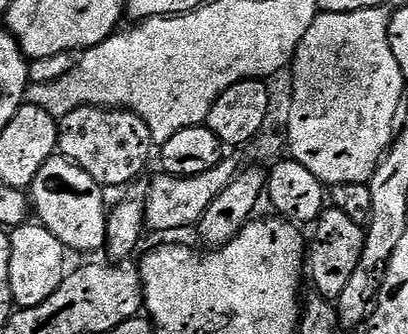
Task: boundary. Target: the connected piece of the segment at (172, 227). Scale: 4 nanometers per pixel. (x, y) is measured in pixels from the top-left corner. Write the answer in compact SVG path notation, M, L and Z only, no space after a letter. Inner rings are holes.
M230 157L223 158L216 169L208 169L208 173L200 173L196 177L176 177L158 173L150 183L150 188L144 194L146 209L146 226L153 231L182 231L185 227L193 228L200 221L200 217L228 189L228 185L240 170L240 163Z

